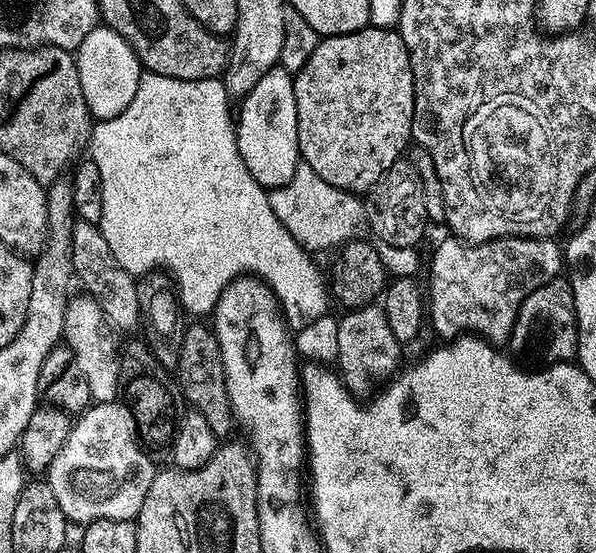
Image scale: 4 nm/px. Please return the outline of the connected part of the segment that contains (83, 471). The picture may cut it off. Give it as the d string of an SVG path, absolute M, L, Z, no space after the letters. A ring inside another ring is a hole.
M122 401L96 402L74 419L61 452L45 471L45 480L61 504L68 523L86 524L97 520L138 519L141 504L157 473L136 432L131 409Z

